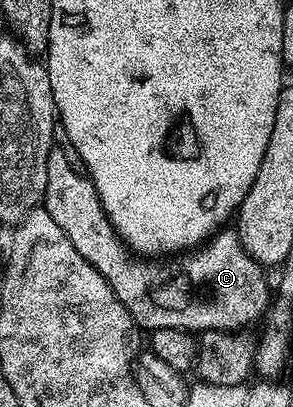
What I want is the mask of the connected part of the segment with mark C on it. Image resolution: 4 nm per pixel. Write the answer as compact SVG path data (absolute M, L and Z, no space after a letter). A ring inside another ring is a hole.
M53 148L48 153L46 192L42 208L50 212L54 224L58 224L62 232L66 232L70 244L78 248L82 260L89 262L102 276L102 280L110 284L114 296L122 300L126 312L130 312L130 316L141 331L151 332L156 329L174 328L189 332L206 330L240 332L244 330L243 326L252 326L260 317L263 319L269 313L268 278L264 275L267 274L265 267L255 262L246 252L235 229L221 228L199 248L173 253L169 257L172 258L169 262L163 262L164 258L160 256L134 257L128 242L121 238L120 233L112 226L91 178L74 172L58 148Z

